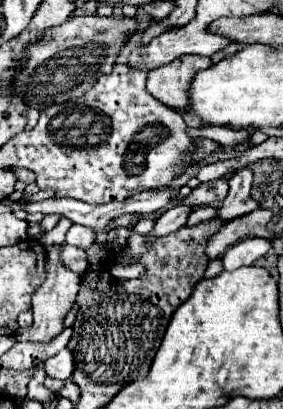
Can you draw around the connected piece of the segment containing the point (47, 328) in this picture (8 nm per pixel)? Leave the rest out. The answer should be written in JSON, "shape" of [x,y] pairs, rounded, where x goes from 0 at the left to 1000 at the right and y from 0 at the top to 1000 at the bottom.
{"shape":[[[177,599],[170,628],[163,628],[163,682],[155,692],[120,711],[113,721],[113,765],[120,765],[120,795],[92,804],[64,804],[57,829],[64,834],[177,834],[205,814],[219,814],[219,790],[233,765],[254,756],[269,716],[283,707],[283,672],[247,663],[212,638],[212,614],[226,599]]]}

